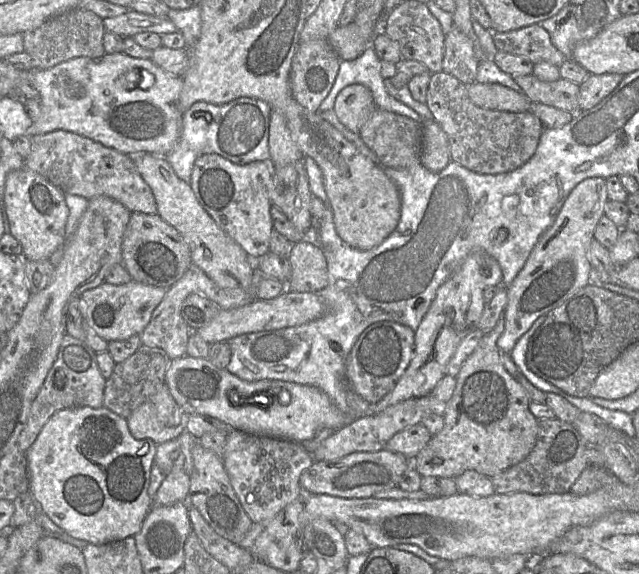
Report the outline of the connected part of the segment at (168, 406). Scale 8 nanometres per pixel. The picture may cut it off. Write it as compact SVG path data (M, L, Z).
M164 385L126 420L136 440L150 439L158 445L178 438L185 431L189 417Z

